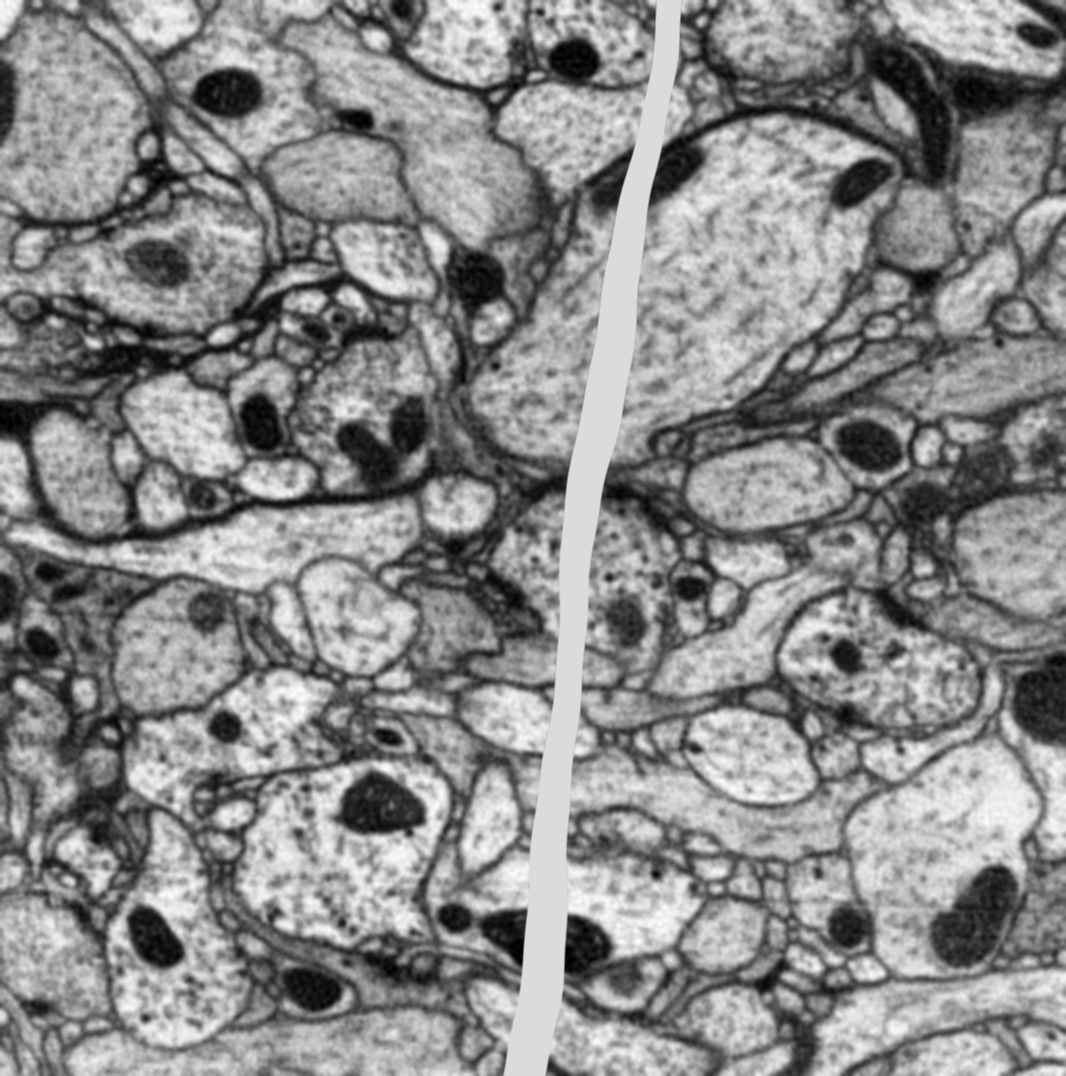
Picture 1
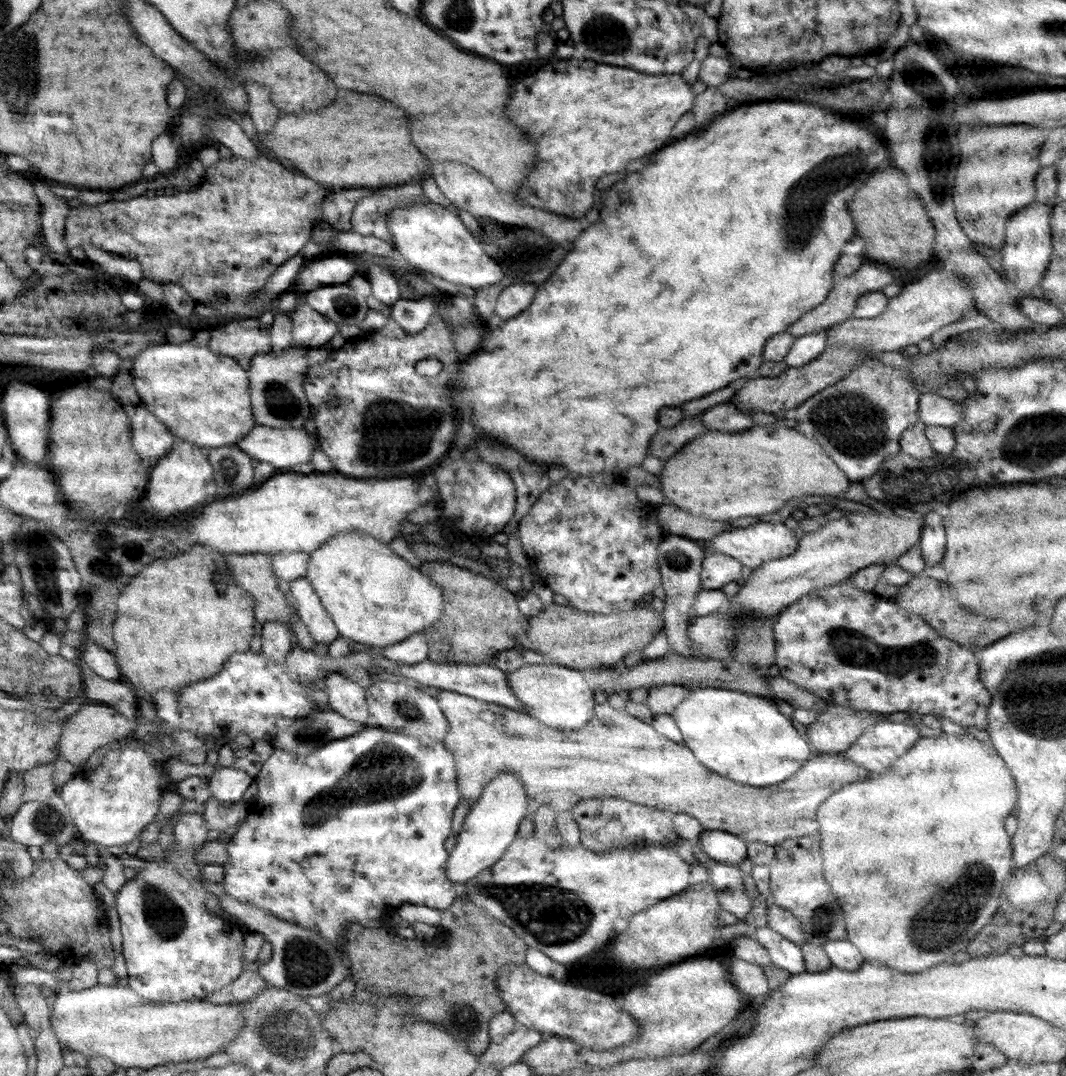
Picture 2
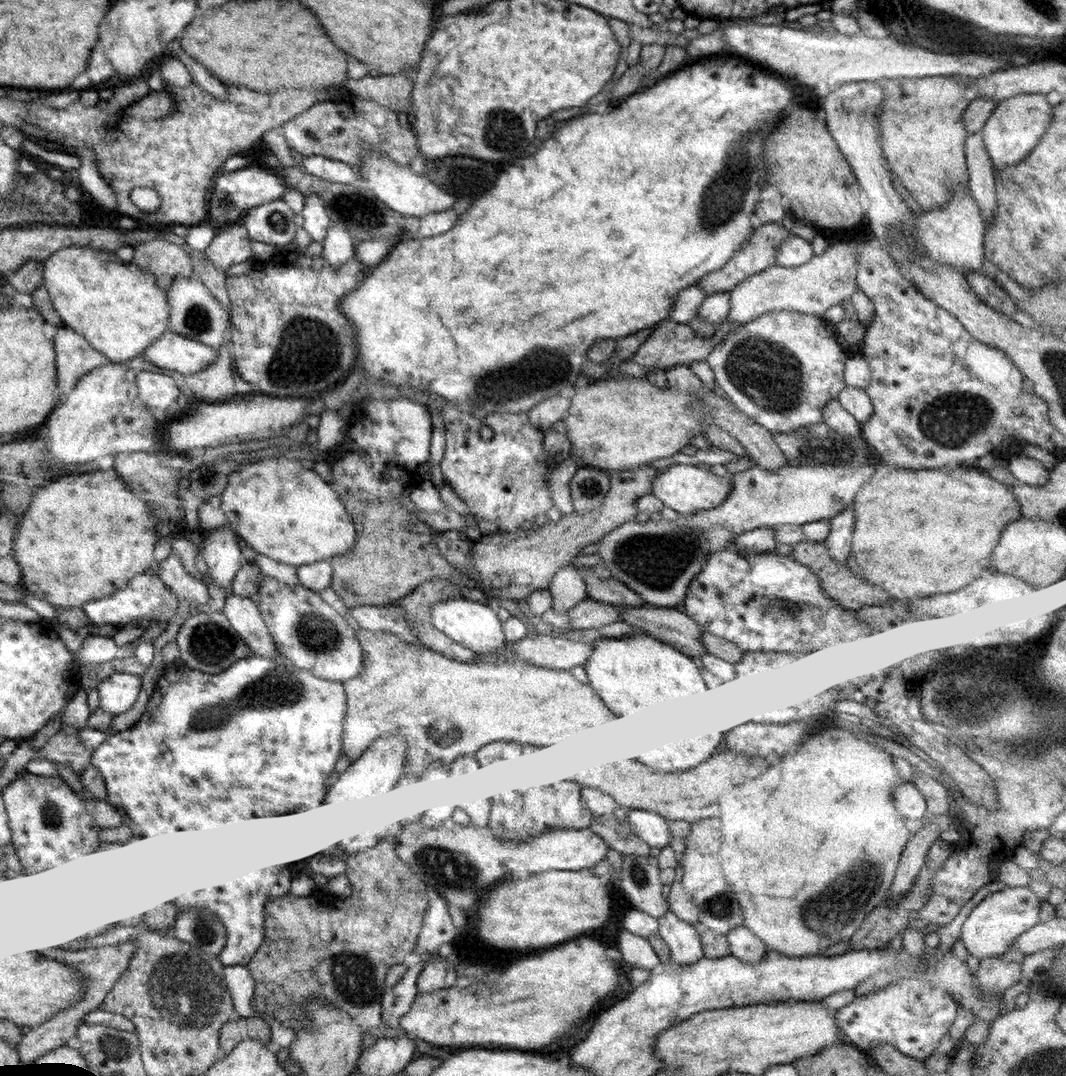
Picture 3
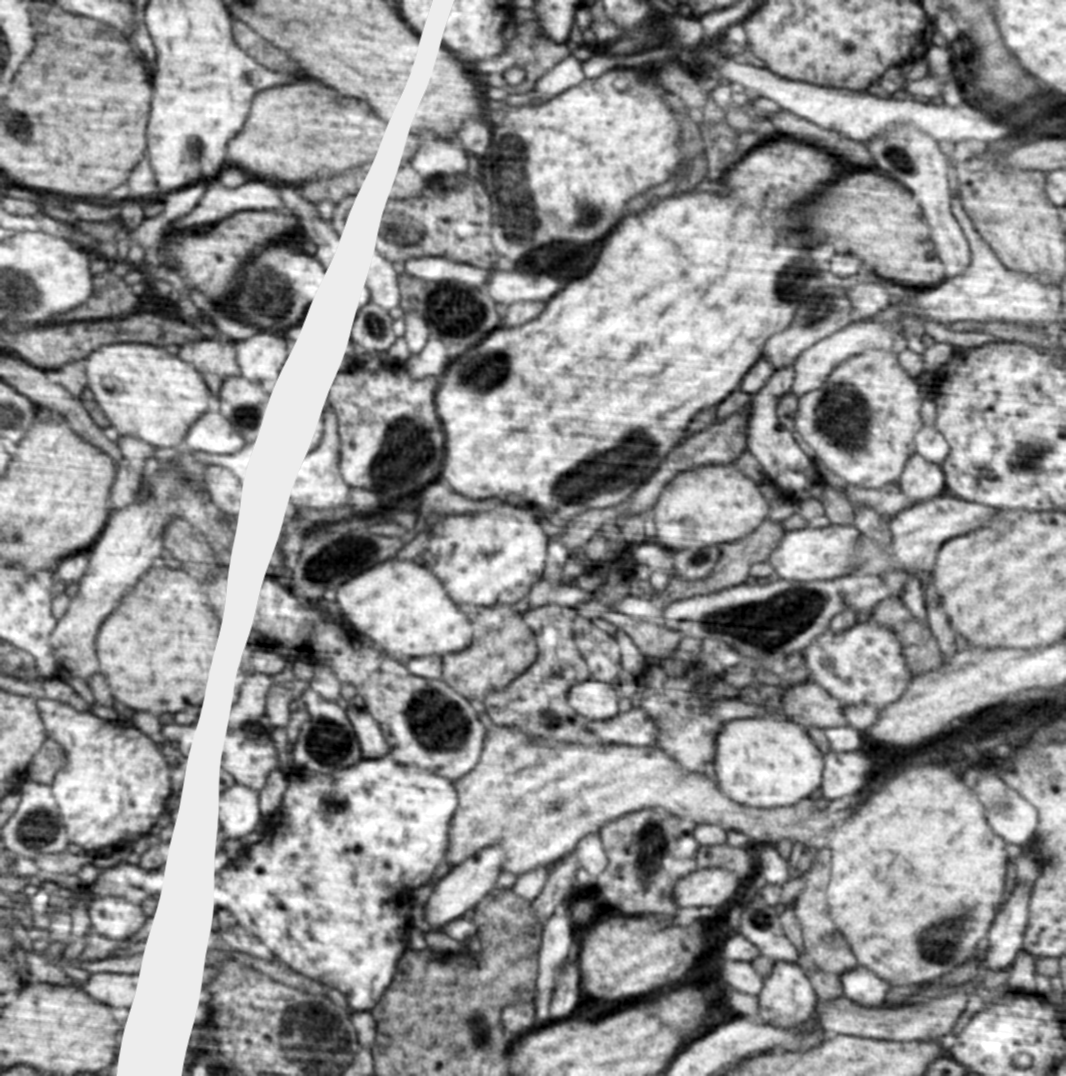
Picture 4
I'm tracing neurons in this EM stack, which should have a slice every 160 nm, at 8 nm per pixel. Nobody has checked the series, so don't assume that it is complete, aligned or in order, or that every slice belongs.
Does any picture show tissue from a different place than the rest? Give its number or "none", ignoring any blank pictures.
none

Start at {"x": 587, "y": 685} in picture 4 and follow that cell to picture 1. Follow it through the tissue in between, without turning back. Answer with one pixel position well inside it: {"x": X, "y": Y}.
{"x": 519, "y": 720}

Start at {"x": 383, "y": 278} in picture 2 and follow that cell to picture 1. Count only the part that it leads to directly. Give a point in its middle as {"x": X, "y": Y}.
{"x": 347, "y": 293}

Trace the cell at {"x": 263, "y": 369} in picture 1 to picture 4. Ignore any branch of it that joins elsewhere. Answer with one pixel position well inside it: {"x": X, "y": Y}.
{"x": 246, "y": 403}

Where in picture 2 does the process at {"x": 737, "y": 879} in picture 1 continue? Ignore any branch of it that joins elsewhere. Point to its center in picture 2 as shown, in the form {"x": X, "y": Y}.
{"x": 727, "y": 879}

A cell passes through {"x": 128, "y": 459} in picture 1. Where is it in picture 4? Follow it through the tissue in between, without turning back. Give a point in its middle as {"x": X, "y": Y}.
{"x": 126, "y": 489}

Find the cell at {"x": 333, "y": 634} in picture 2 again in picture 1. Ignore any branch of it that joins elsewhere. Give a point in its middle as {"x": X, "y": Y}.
{"x": 286, "y": 617}

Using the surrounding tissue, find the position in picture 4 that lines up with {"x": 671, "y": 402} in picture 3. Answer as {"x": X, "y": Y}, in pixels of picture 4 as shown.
{"x": 762, "y": 465}

